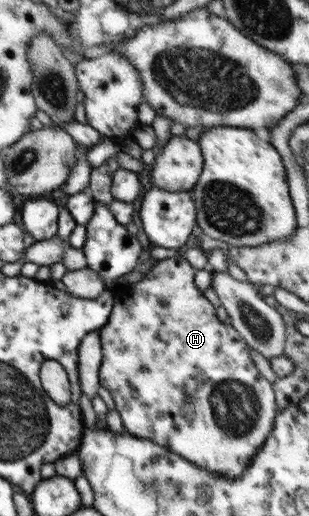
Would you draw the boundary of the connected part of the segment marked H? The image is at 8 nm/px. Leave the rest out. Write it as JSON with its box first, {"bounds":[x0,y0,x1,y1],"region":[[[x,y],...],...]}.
{"bounds":[99,258,277,477],"region":[[[166,258],[158,260],[149,272],[139,282],[129,286],[129,301],[126,304],[128,313],[116,313],[116,303],[114,304],[114,313],[110,314],[105,324],[99,329],[102,348],[102,363],[99,367],[99,385],[103,385],[110,391],[114,402],[115,411],[121,417],[125,432],[136,437],[145,438],[158,445],[164,445],[174,454],[178,453],[180,457],[186,457],[186,461],[208,469],[214,476],[220,477],[238,477],[244,474],[246,468],[252,463],[256,451],[263,446],[264,441],[271,435],[274,421],[277,415],[277,404],[275,401],[275,390],[273,384],[268,382],[260,371],[256,368],[254,361],[250,358],[250,350],[247,349],[247,343],[241,338],[241,335],[231,326],[218,320],[216,308],[204,296],[196,284],[194,284],[194,274],[197,269],[192,267],[186,258]]]}

